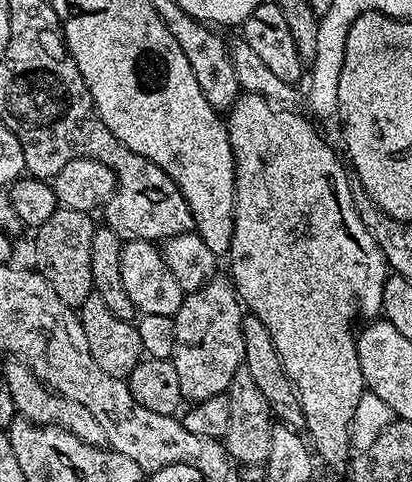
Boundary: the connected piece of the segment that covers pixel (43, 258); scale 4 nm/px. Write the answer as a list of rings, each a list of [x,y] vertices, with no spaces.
[[[60,206],[34,231],[35,234],[35,262],[38,273],[65,300],[65,304],[72,308],[82,306],[83,301],[93,293],[93,268],[89,265],[93,245],[93,232],[97,222],[86,210],[74,210]]]

